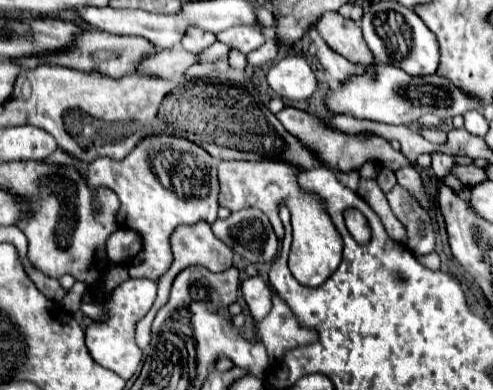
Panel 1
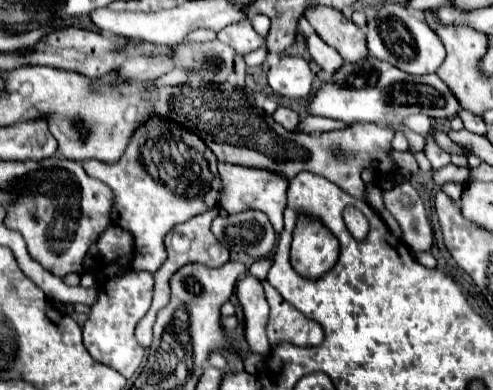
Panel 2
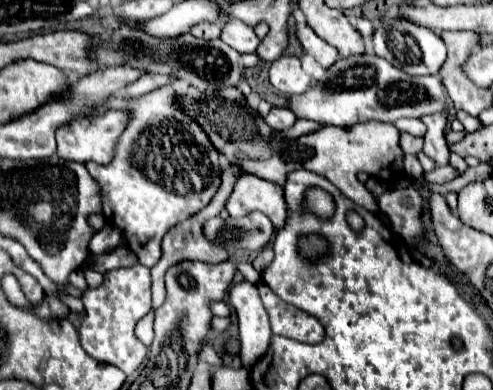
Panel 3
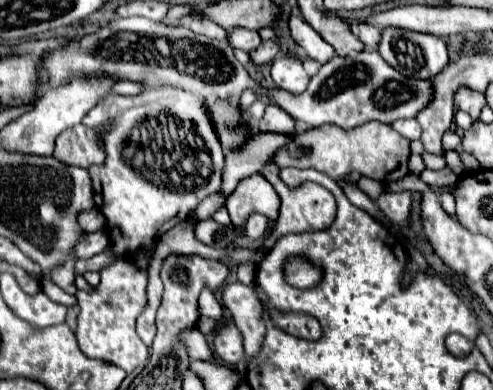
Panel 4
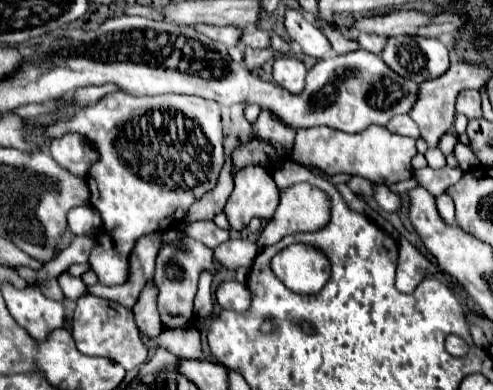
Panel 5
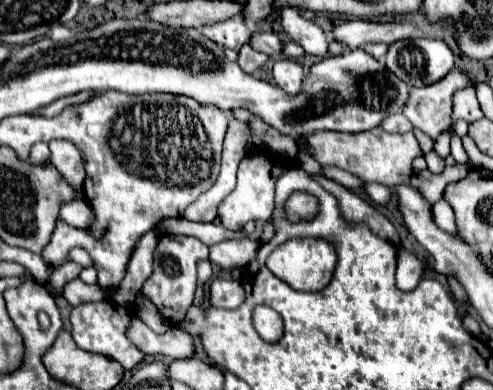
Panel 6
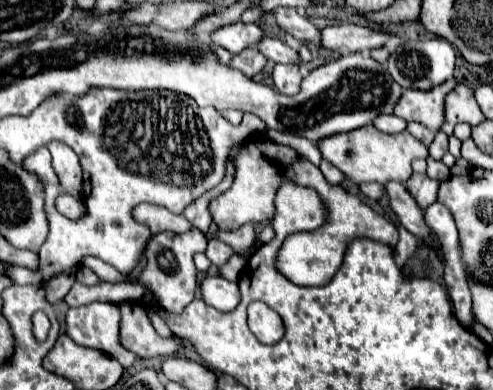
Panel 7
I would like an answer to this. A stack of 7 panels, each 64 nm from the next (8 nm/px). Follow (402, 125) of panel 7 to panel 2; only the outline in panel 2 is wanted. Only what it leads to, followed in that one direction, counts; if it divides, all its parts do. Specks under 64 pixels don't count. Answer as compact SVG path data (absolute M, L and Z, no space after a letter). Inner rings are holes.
M418 114L418 116L410 116L408 120L404 120L404 126L408 126L410 130L426 136L430 132L430 128L432 128L432 120L428 116L420 116Z

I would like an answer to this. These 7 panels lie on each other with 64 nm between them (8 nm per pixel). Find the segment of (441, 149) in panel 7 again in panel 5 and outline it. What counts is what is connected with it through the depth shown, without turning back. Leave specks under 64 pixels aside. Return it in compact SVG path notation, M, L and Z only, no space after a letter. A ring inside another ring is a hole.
M447 132L441 137L438 146L443 152L443 154L447 156L453 152L457 142L458 142L458 138L453 134Z

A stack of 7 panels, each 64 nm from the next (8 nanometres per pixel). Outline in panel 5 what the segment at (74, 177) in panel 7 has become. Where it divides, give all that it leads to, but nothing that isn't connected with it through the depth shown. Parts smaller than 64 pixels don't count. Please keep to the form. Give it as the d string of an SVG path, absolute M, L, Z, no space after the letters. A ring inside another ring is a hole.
M64 134L62 138L52 140L50 152L62 168L76 172L76 176L86 176L88 168L98 160L96 148L92 148L92 144L80 134Z

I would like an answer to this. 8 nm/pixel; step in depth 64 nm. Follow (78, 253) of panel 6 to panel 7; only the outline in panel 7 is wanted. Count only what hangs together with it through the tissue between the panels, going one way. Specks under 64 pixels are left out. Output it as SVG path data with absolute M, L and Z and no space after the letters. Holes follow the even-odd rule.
M84 256L84 258L80 260L80 264L86 266L86 268L90 268L90 270L94 270L101 281L128 282L127 275L117 272L112 266L104 264L102 260L96 260L96 258L92 258L92 256Z

